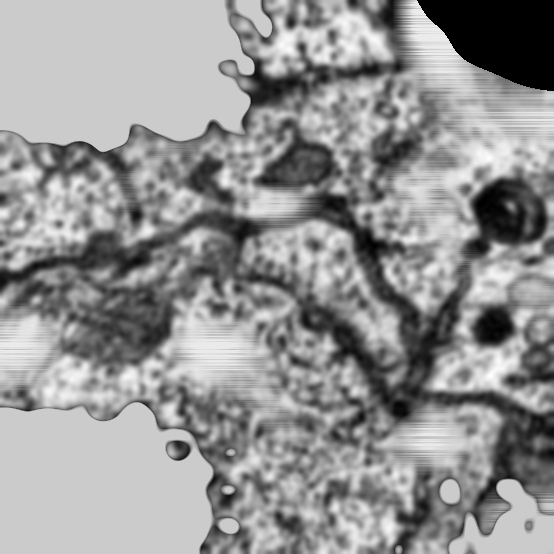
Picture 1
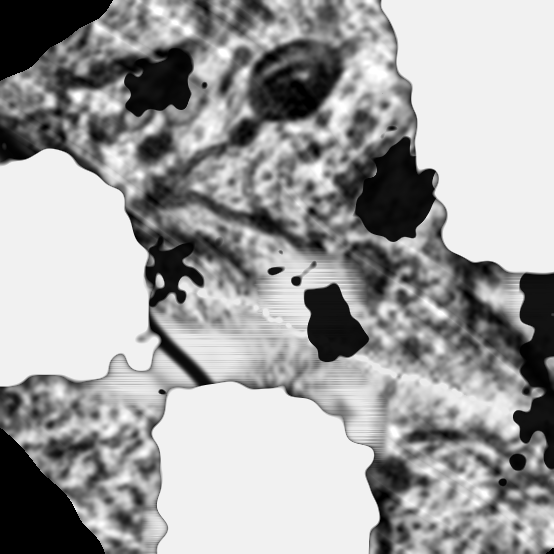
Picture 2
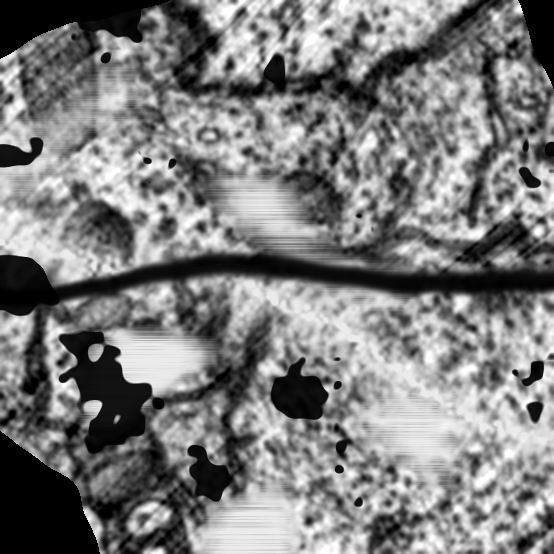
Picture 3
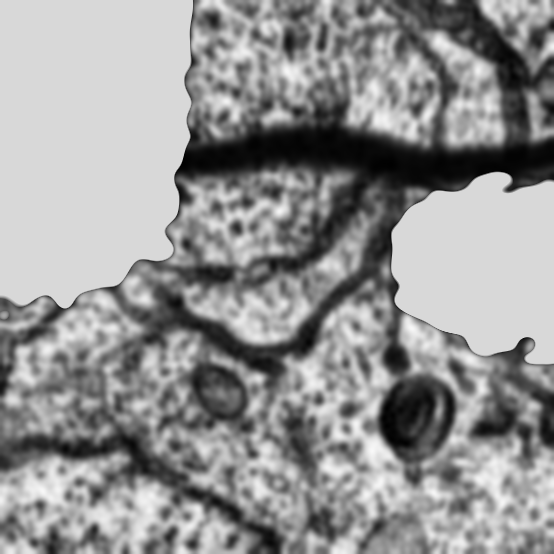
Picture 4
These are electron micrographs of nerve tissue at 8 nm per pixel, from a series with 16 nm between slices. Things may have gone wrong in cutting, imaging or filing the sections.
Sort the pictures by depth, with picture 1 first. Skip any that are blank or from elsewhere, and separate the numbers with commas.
1, 2, 3, 4

